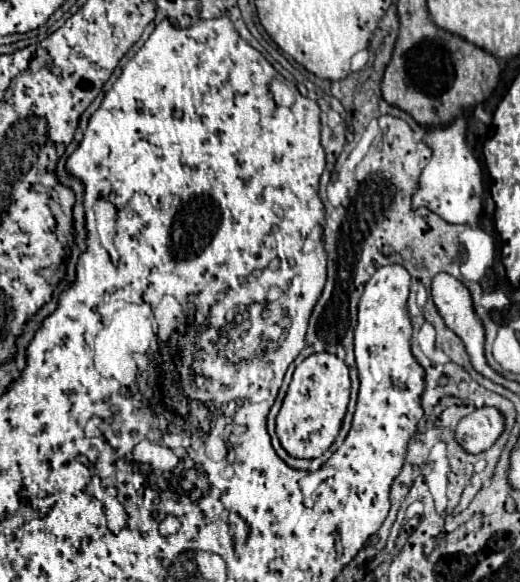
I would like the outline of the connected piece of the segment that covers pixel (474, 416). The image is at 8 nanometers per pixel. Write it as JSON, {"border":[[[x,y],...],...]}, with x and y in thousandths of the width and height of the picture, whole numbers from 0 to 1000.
{"border":[[[933,698],[898,711],[875,735],[875,756],[902,780],[933,777],[967,742],[967,715],[956,701]]]}

